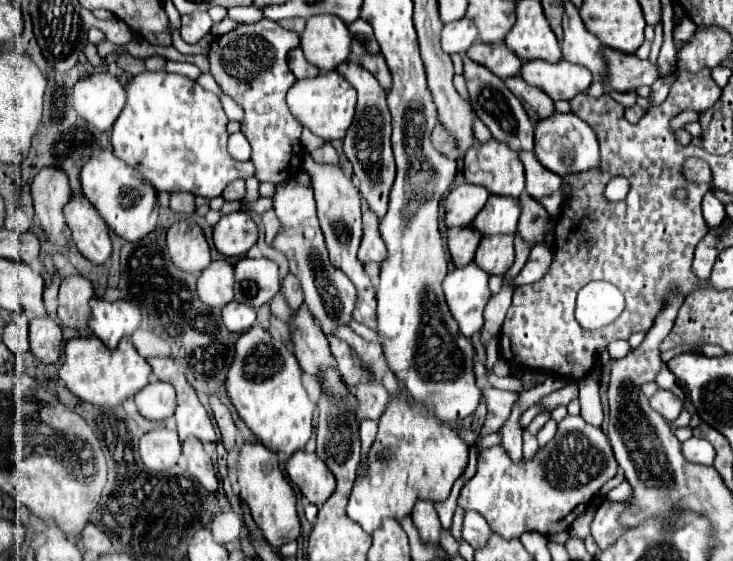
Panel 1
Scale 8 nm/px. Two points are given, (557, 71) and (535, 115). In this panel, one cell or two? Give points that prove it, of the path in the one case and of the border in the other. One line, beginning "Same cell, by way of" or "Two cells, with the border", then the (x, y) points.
Two cells, with the border (519, 75), (528, 84), (531, 84), (536, 88), (541, 88), (546, 94), (548, 94), (548, 96), (550, 96), (550, 98), (555, 103)

